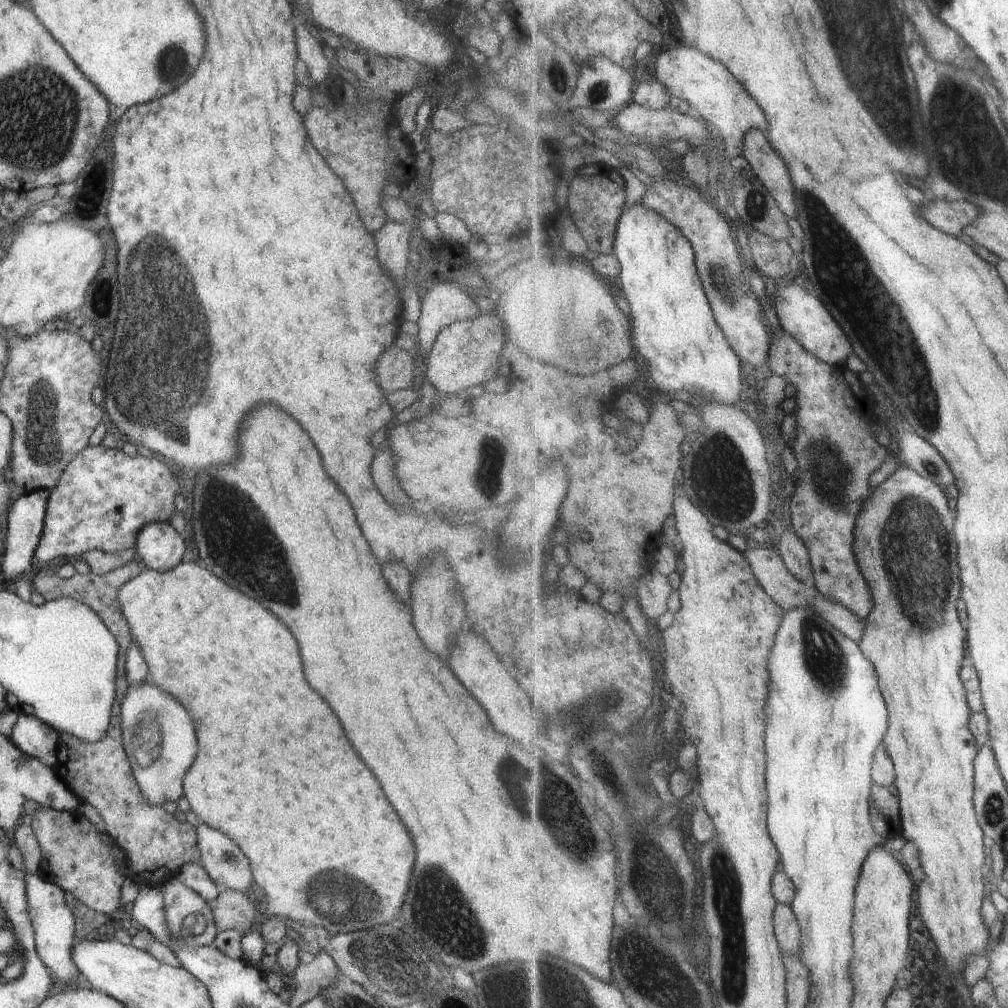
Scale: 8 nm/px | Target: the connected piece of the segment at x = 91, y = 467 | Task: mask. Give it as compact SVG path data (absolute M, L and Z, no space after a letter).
M102 445L86 447L64 469L58 484L50 491L43 520L43 531L38 548L32 556L32 565L43 566L58 556L67 556L70 561L80 558L88 550L98 549L114 554L134 549L138 532L152 522L169 522L178 510L174 497L180 494L180 486L172 476L172 465L163 459L145 458L142 455L130 457L122 450L106 449Z

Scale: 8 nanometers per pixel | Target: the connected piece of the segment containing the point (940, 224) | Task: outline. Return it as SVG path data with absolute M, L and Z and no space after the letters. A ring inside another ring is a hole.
M932 200L932 204L928 204L922 210L924 218L928 218L928 222L932 222L932 226L960 236L964 232L966 226L978 223L984 210L980 208L980 204L972 204L972 202L948 202L948 200Z

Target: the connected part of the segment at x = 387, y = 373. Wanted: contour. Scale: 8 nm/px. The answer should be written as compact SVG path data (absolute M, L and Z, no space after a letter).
M390 348L382 354L378 362L378 380L380 386L390 394L396 390L406 390L412 386L417 356L411 351Z

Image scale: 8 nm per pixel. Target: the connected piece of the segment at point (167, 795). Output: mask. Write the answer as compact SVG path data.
M149 678L140 686L128 685L121 706L122 744L136 784L150 806L175 802L183 796L183 780L196 758L198 743L190 714L184 706Z

